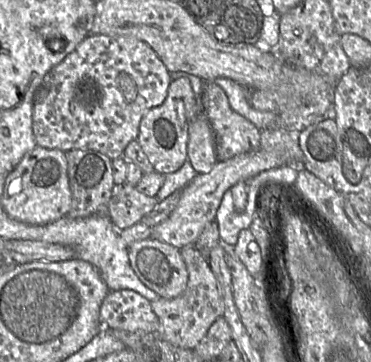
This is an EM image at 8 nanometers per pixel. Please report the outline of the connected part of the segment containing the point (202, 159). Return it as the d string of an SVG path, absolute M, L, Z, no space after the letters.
M199 112L189 127L187 158L197 174L206 174L218 162L213 129L204 112Z

